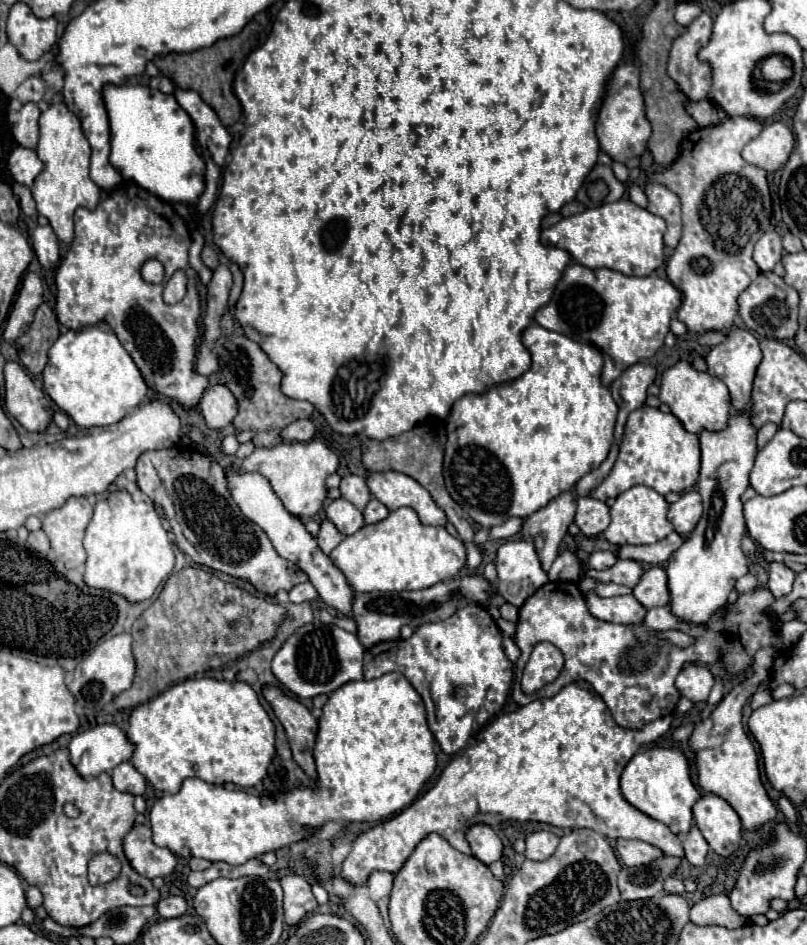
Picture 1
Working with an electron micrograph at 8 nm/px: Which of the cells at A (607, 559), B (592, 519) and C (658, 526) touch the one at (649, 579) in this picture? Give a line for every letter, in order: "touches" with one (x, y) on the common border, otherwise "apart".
A: apart
B: apart
C: apart

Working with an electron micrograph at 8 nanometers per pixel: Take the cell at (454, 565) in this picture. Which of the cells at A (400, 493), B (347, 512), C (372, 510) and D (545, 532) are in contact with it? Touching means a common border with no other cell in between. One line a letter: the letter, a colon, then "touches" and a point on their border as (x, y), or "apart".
A: touches (417, 516)
B: touches (355, 531)
C: touches (378, 521)
D: apart

